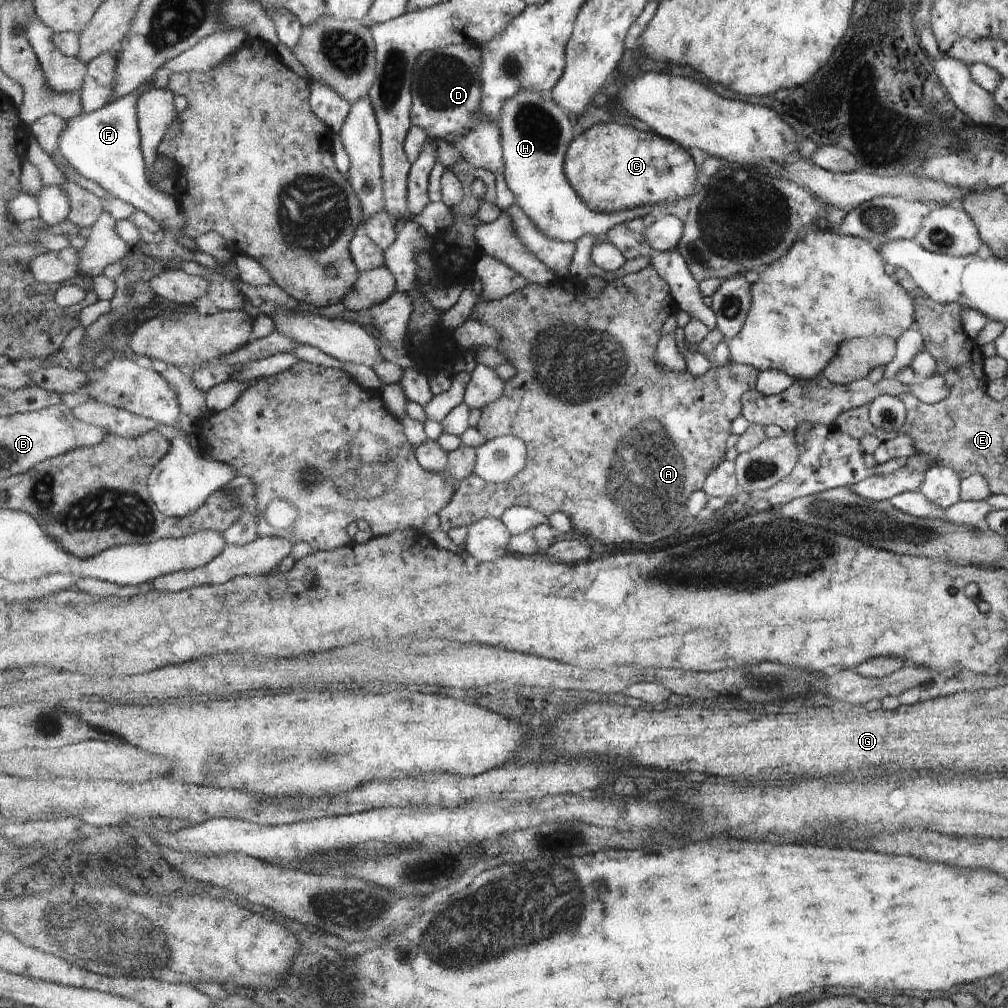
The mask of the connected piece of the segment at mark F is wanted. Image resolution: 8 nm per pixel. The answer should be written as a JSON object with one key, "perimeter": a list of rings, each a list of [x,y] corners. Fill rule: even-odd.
{"perimeter":[[[159,68],[148,81],[148,84],[139,86],[138,90],[121,97],[116,101],[104,106],[101,110],[92,113],[83,113],[80,117],[74,118],[68,122],[65,132],[59,139],[59,152],[63,153],[71,162],[72,166],[83,176],[99,183],[105,190],[108,190],[113,197],[120,198],[129,204],[135,206],[138,211],[148,214],[153,220],[162,224],[169,236],[179,238],[182,244],[189,250],[202,252],[198,248],[195,239],[189,238],[184,233],[184,226],[188,222],[182,206],[175,200],[174,195],[166,195],[158,191],[147,179],[147,166],[145,158],[141,152],[142,138],[140,135],[140,120],[138,116],[137,105],[141,95],[152,91],[153,89],[163,89],[169,83],[169,76],[172,72],[169,69]]]}

